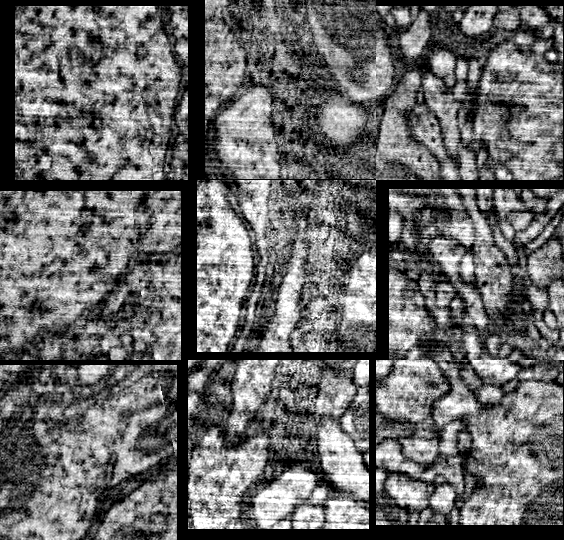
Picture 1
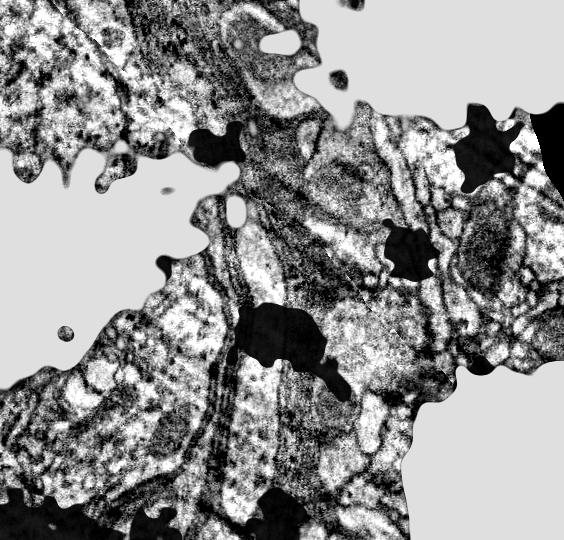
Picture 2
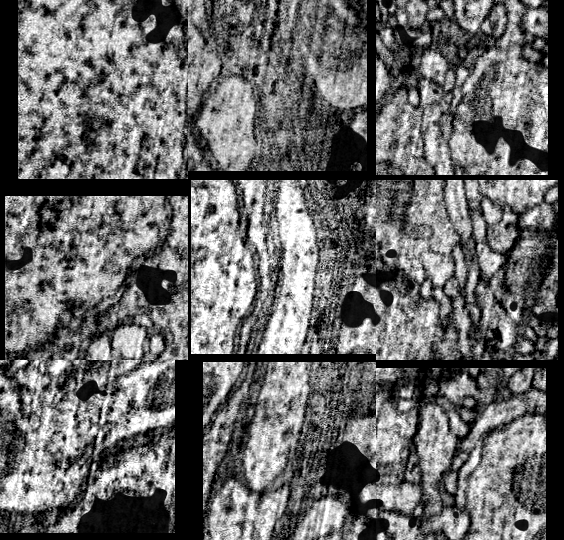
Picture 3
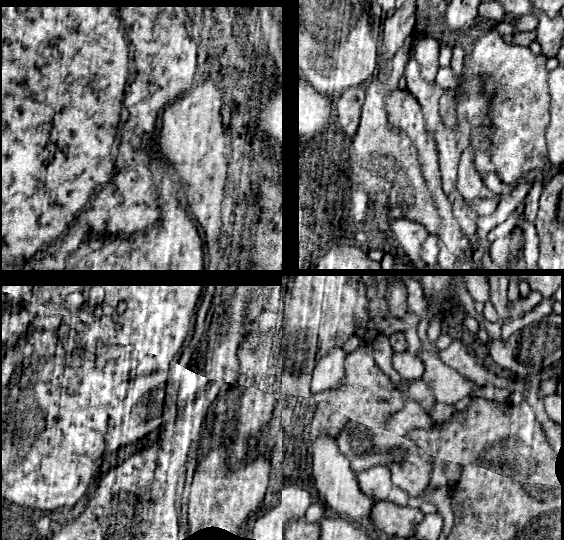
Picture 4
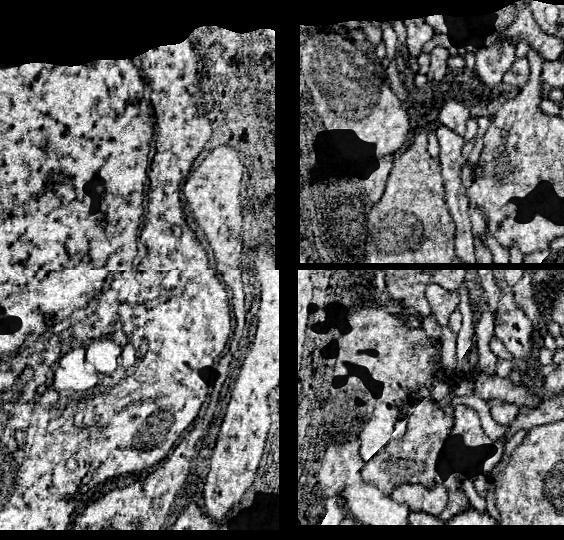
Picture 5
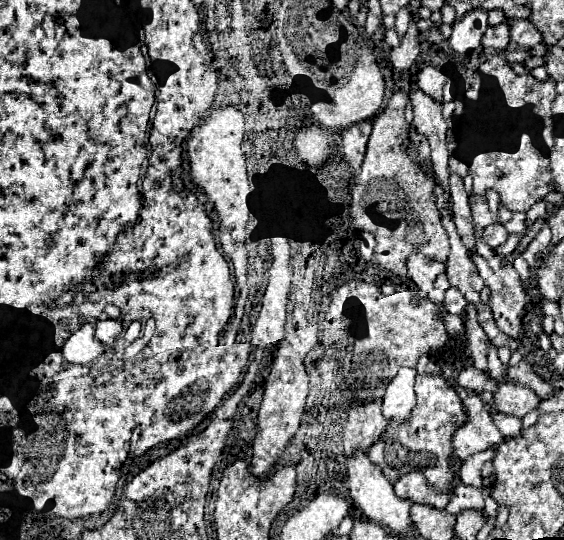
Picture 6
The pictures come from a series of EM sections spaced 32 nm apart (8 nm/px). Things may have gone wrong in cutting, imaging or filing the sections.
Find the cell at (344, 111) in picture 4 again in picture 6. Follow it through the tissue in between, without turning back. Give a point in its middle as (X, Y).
(355, 139)

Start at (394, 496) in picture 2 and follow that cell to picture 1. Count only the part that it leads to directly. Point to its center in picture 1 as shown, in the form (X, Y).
(388, 456)

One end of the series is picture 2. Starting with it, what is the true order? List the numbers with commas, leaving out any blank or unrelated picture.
2, 3, 5, 6, 1, 4

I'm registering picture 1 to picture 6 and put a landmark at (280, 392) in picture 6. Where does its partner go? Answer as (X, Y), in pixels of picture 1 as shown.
(251, 364)

